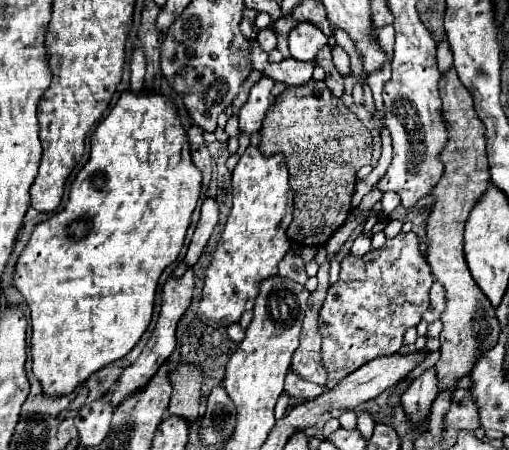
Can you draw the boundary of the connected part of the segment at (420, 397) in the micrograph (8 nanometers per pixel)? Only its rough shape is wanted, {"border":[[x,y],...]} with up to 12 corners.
{"border":[[434,369],[412,381],[402,395],[412,425],[426,421],[438,395]]}

